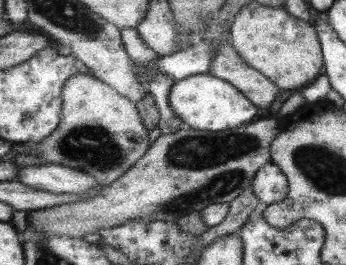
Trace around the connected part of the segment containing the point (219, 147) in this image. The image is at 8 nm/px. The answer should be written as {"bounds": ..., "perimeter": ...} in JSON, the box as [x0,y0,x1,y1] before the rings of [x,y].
{"bounds":[29,118,280,238],"perimeter":[[[263,118],[263,120],[255,120],[253,124],[242,124],[239,127],[222,130],[221,132],[211,132],[203,129],[179,129],[173,134],[162,134],[159,136],[151,146],[148,147],[148,152],[135,163],[124,175],[111,183],[109,186],[103,186],[101,192],[96,194],[93,198],[87,200],[80,200],[79,202],[69,202],[67,204],[60,204],[53,208],[45,208],[41,211],[33,211],[29,214],[29,224],[33,225],[39,232],[44,235],[65,235],[68,237],[82,238],[83,235],[95,233],[101,229],[108,229],[119,225],[124,225],[129,219],[145,219],[146,221],[166,220],[176,221],[183,218],[193,211],[200,211],[202,208],[208,207],[209,204],[228,202],[231,203],[233,199],[237,199],[246,188],[250,186],[252,180],[256,176],[256,172],[260,170],[264,164],[271,162],[271,146],[276,141],[276,137],[280,135],[280,120],[275,118]]]}

